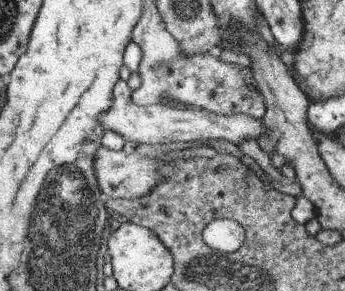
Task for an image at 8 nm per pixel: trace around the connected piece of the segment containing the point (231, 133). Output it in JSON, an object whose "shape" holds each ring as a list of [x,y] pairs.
{"shape":[[[118,79],[112,89],[110,108],[102,111],[97,120],[104,131],[112,131],[120,135],[125,141],[144,144],[170,144],[170,142],[196,142],[198,140],[216,140],[223,138],[232,144],[237,144],[246,139],[257,140],[257,136],[265,133],[260,121],[249,116],[236,113],[233,115],[217,115],[200,107],[182,108],[168,107],[155,104],[138,106],[134,104],[126,85],[126,81]]]}

